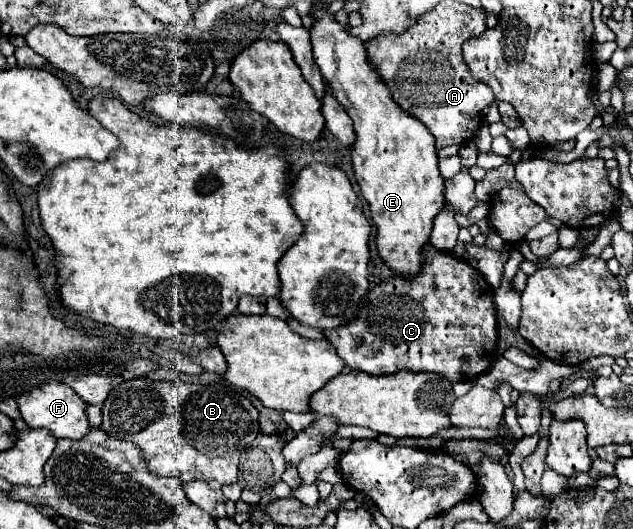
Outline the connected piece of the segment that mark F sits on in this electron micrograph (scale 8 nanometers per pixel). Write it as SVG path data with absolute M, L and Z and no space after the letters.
M48 382L40 388L34 388L22 396L18 396L18 408L22 412L22 418L30 428L46 428L58 438L84 438L90 432L88 418L86 418L86 402L76 396L76 392L70 386L64 386L64 382Z

